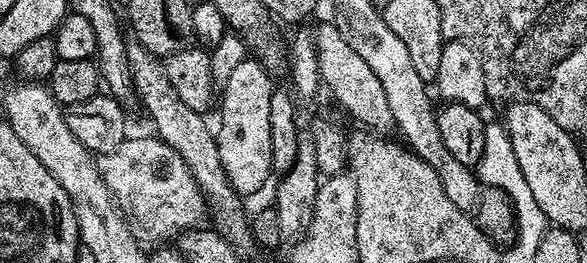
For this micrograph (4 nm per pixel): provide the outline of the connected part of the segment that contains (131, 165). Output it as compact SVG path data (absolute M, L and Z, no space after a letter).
M127 137L110 155L99 159L101 176L113 194L117 206L125 214L131 233L143 245L161 245L176 240L182 231L202 226L207 215L205 194L199 189L191 169L171 145L156 137L133 139Z

